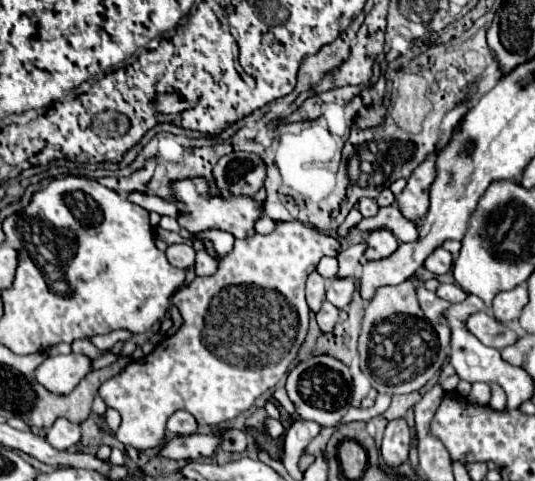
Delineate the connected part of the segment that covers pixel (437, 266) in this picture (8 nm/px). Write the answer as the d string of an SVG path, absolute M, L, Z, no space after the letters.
M438 246L432 254L430 254L430 258L426 258L426 262L424 262L424 268L426 270L430 270L432 274L446 274L450 268L452 268L452 254L448 252L448 250L444 250L442 246Z

